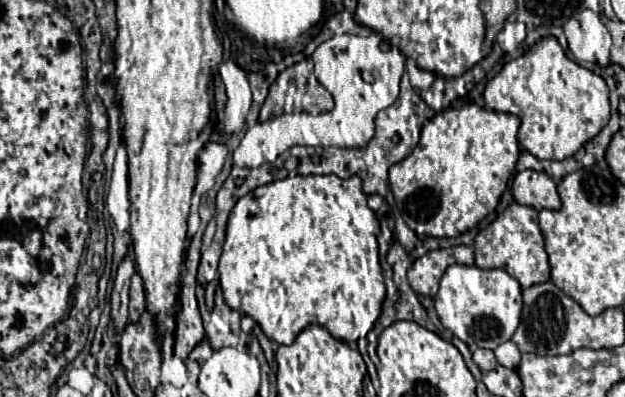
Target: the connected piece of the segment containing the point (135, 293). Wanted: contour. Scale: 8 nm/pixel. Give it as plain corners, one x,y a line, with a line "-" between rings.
138,275
132,277
132,285
130,285
130,321
136,323
136,319
140,319
140,315
146,311
146,297
144,297
144,287
142,287
142,279

